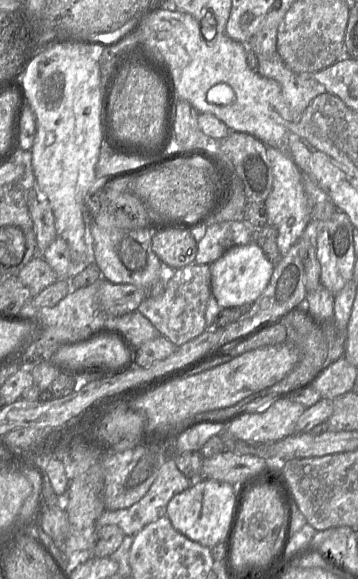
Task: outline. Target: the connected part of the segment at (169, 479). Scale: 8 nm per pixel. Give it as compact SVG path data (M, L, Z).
M167 457L159 469L154 482L139 501L128 508L115 511L104 510L103 513L96 519L96 527L101 528L105 525L116 525L124 532L125 535L135 536L146 525L166 516L167 505L171 498L189 487L190 480L179 471L173 457Z

